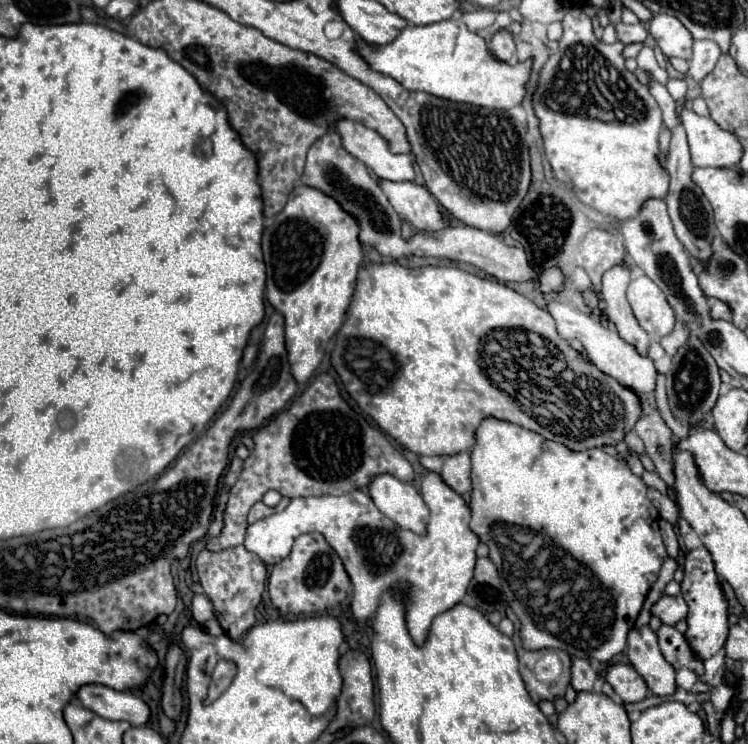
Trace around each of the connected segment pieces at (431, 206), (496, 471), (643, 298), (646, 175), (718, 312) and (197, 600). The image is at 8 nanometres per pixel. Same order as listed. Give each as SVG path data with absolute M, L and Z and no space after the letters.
M381 180L381 188L387 194L391 206L397 210L397 214L403 216L415 230L437 232L439 228L447 228L447 224L451 224L449 218L439 208L439 202L427 192L425 186L419 186L415 182L387 182L387 180Z
M485 418L477 428L477 442L471 452L471 482L473 482L473 494L471 494L471 530L489 546L489 558L495 562L499 576L503 580L503 592L507 596L509 606L517 614L521 622L521 640L525 650L563 650L571 658L583 658L583 660L599 660L601 664L609 664L613 656L621 654L627 646L627 634L635 626L635 620L641 612L641 606L645 602L645 596L649 594L653 582L659 576L661 564L667 558L661 532L659 532L659 512L647 498L647 486L645 482L635 476L627 464L619 462L617 458L605 454L601 448L591 448L585 452L573 452L565 448L559 442L543 440L539 434L525 430L521 426L515 426L511 422Z
M635 278L629 282L627 300L641 328L655 336L667 336L675 326L675 314L659 286L647 278Z
M569 8L563 18L563 40L559 50L551 54L539 76L539 88L533 94L533 108L541 122L545 156L555 172L555 178L569 182L577 198L601 214L629 220L639 214L643 200L667 196L667 158L659 160L659 130L663 118L659 104L651 96L649 88L637 80L637 76L625 70L623 42L603 44L595 38L591 18L581 8Z
M715 300L715 302L713 302L713 306L711 306L711 318L713 318L713 320L731 318L731 310L729 310L729 306L727 306L725 302L719 302L719 300Z
M193 596L190 609L192 617L199 624L203 624L203 622L207 622L207 620L213 618L213 606L211 606L211 602L209 602L207 596Z

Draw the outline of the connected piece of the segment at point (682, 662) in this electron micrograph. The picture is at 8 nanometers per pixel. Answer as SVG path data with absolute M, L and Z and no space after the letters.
M661 626L659 632L659 648L665 656L665 660L675 668L675 670L681 670L681 668L689 668L693 670L695 674L703 676L705 674L705 666L703 666L703 660L699 660L699 656L695 654L695 650L691 648L691 644L687 642L685 634L681 634L675 626Z

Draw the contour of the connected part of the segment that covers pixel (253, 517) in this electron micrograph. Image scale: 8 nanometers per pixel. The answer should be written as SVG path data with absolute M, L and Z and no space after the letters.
M257 502L257 504L251 508L251 512L249 512L249 524L257 522L257 520L261 520L261 518L265 518L265 516L269 516L271 512L275 512L275 508L267 508L263 502Z

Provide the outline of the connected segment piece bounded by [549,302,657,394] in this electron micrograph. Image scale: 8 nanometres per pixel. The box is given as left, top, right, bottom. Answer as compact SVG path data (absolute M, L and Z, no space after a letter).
M551 302L549 304L549 312L557 322L557 332L565 338L577 338L581 340L581 344L585 346L587 358L605 374L613 376L619 384L631 388L637 394L643 392L653 392L655 390L655 382L657 382L657 368L655 362L647 356L639 356L639 352L635 352L635 348L631 348L631 344L627 344L615 330L609 330L605 326L601 326L601 322L589 314L583 314L575 308L571 308L569 304L561 304L561 302Z

